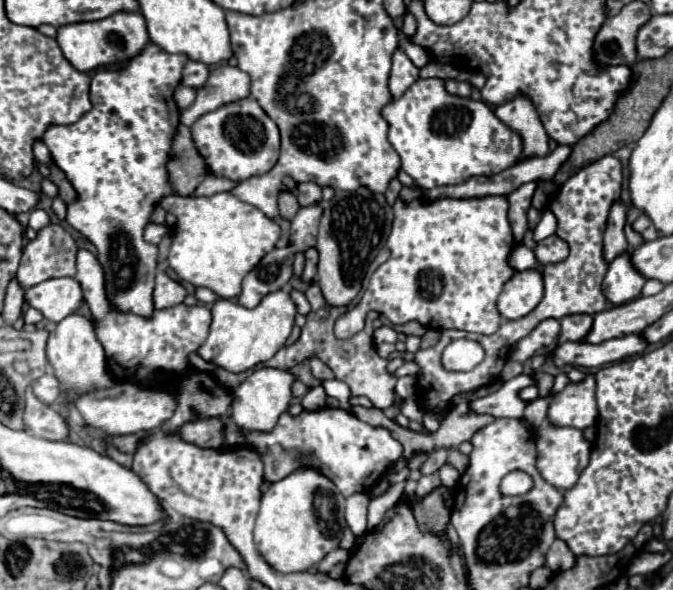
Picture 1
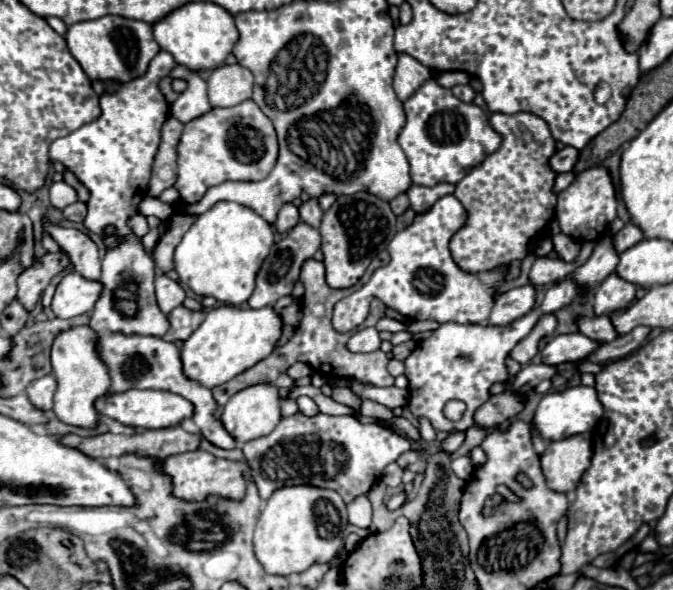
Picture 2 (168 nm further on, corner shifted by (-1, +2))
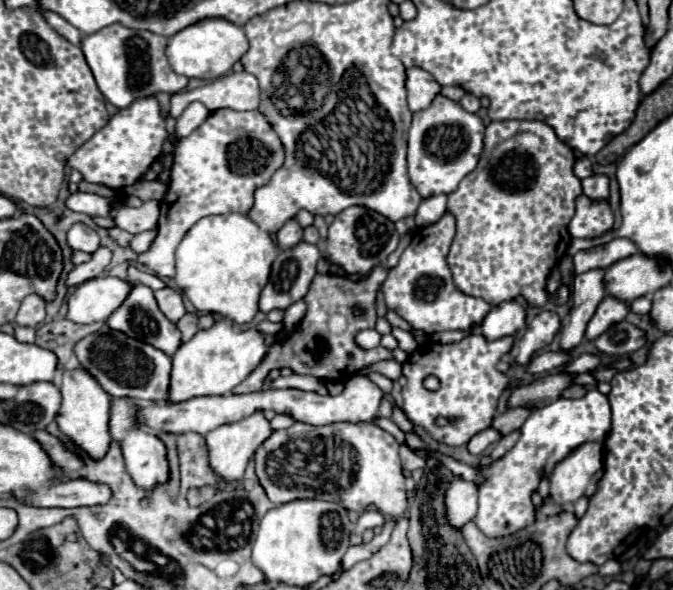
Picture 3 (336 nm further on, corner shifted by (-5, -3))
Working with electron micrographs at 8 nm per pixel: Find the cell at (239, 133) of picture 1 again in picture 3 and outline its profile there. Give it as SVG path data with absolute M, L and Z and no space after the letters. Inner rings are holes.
M218 109L188 137L178 141L174 151L174 167L168 193L162 199L158 235L152 247L138 255L138 263L146 265L158 277L174 279L176 247L202 217L220 213L246 213L254 199L254 191L270 181L282 167L282 143L260 111Z

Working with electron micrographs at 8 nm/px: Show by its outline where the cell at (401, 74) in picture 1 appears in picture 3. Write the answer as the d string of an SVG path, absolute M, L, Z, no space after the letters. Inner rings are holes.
M410 67L406 69L406 91L408 91L408 107L410 111L420 111L430 105L430 101L440 93L440 85L436 79L420 69L420 67Z

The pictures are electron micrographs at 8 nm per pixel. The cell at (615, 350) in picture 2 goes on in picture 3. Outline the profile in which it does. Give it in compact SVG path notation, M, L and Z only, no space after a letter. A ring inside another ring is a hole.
M584 353L576 359L572 359L562 373L568 373L568 375L580 375L580 373L590 373L594 371L596 367L600 365L600 357L598 355L592 355L592 353Z

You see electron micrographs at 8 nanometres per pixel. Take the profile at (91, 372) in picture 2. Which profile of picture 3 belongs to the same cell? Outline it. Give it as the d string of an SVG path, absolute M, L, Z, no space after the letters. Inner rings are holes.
M84 367L76 369L64 369L62 375L62 407L58 411L56 423L64 435L74 439L76 445L80 445L90 457L100 459L106 455L108 445L110 445L110 431L108 431L108 411L110 411L110 395L84 371Z

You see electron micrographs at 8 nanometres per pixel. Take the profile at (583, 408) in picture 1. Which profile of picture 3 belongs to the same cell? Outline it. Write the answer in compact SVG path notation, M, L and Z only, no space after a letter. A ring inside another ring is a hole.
M590 389L580 399L560 397L554 403L532 411L530 417L526 419L526 423L520 427L520 431L522 433L520 433L518 443L504 457L494 461L486 469L480 469L480 473L486 477L486 481L480 485L480 503L478 503L480 507L478 507L478 515L476 515L476 525L488 537L510 535L510 533L516 533L518 529L534 523L536 515L534 515L534 505L530 501L530 495L532 495L532 491L536 491L536 487L540 483L540 471L546 469L550 473L558 461L562 461L570 451L574 451L582 443L588 443L588 441L600 441L602 443L610 431L610 405L608 405L606 395L602 395L596 389Z

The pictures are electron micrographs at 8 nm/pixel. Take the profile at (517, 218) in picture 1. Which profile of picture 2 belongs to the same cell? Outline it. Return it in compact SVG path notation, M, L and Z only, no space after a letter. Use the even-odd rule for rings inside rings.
M518 112L518 114L492 114L490 126L502 136L500 150L488 154L484 162L474 166L456 184L454 190L454 196L460 200L468 216L464 226L450 240L450 254L464 272L472 274L510 266L512 260L524 260L530 250L530 244L534 240L540 242L548 234L548 224L552 222L556 208L554 180L558 174L550 168L550 156L556 152L556 140L552 138L548 124L534 114Z

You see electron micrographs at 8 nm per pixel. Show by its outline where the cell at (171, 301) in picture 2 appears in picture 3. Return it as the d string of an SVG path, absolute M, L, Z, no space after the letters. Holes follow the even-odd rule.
M164 287L160 291L154 291L154 297L158 301L158 307L160 311L170 319L170 321L178 321L186 309L184 309L184 299L182 299L182 293L174 287Z

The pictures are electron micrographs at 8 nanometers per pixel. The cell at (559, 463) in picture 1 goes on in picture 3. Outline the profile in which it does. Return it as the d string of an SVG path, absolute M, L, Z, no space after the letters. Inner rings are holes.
M584 443L568 457L556 463L550 475L550 497L558 505L570 505L578 501L596 471L602 469L602 443Z

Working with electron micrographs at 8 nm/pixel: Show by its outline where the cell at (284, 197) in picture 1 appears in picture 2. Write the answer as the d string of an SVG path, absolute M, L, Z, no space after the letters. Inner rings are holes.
M284 204L278 212L278 220L274 222L274 228L280 234L286 234L288 230L292 230L292 226L296 226L300 222L298 218L298 208L294 204Z

